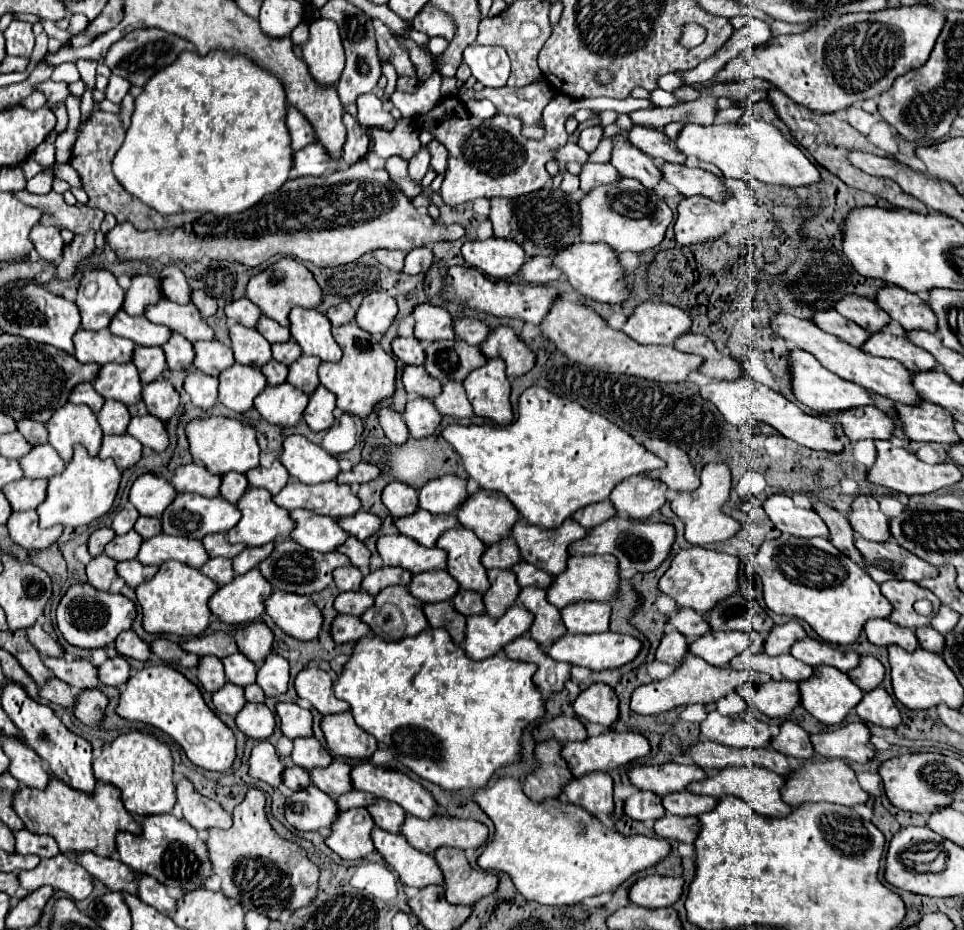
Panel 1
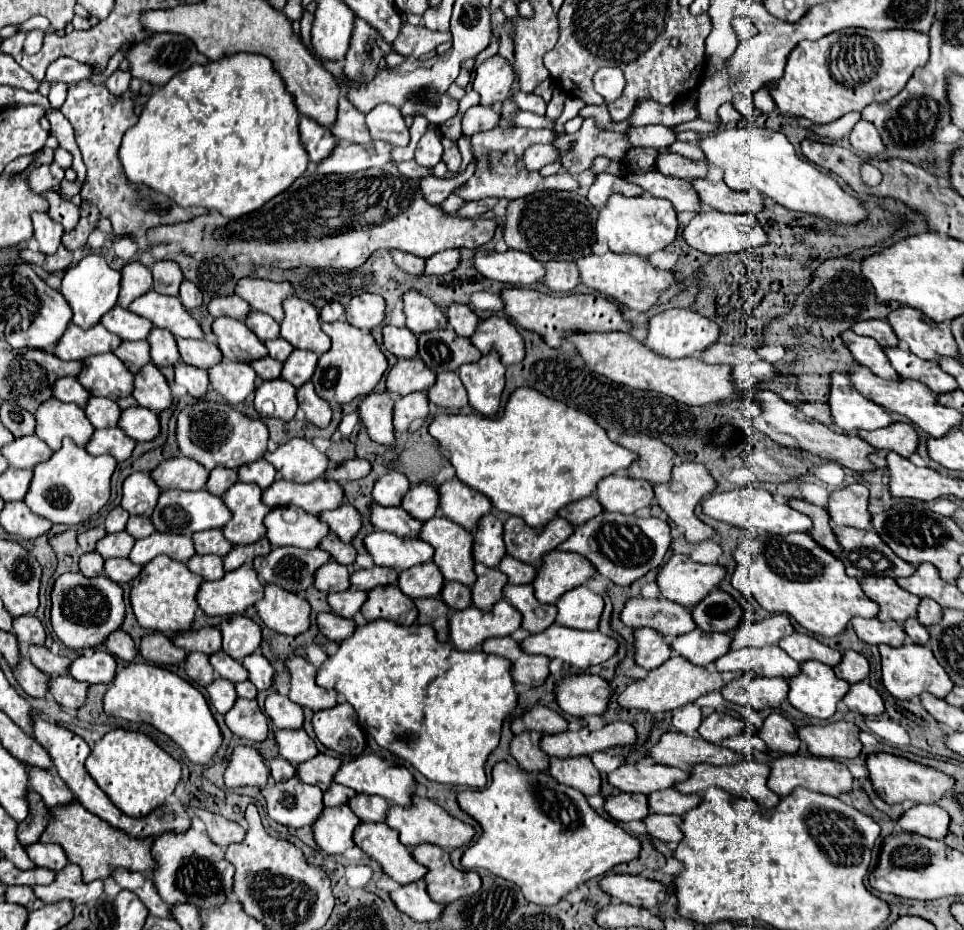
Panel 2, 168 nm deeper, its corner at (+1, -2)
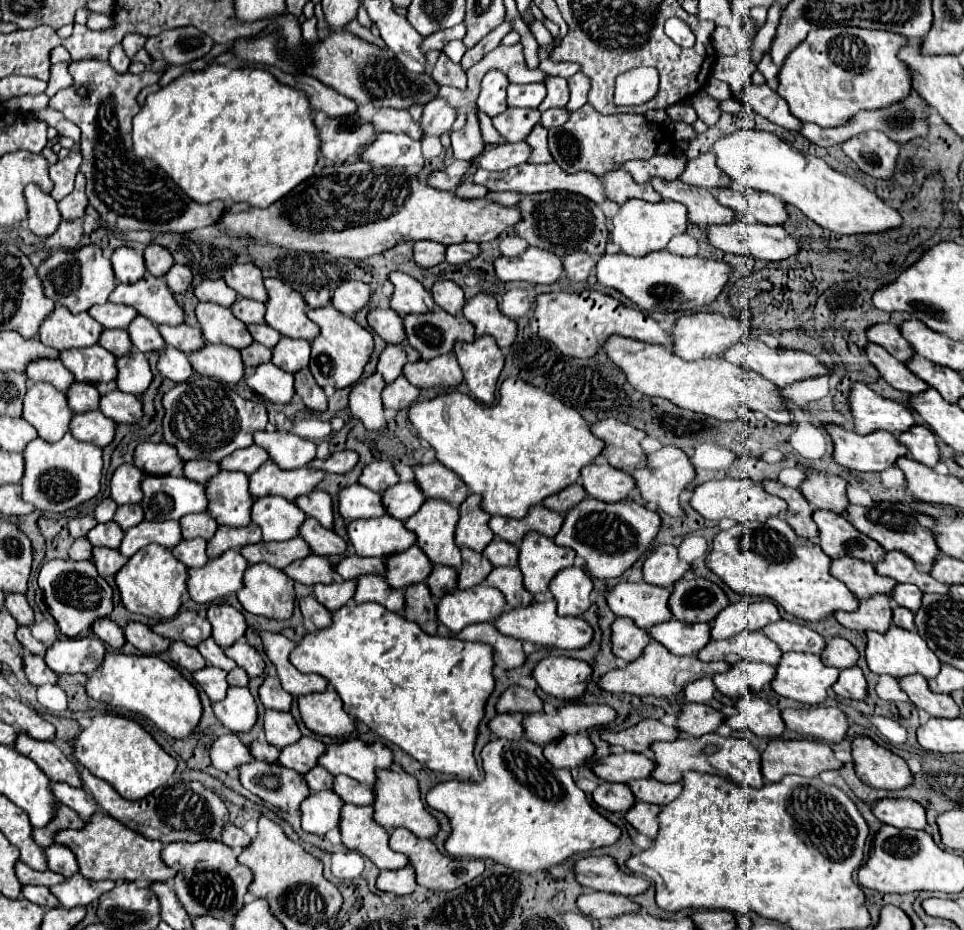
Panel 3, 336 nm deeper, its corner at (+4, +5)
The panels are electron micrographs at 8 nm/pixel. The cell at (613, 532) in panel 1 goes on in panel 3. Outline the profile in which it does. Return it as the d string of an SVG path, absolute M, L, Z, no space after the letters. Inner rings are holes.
M587 496L583 498L583 504L571 508L571 512L565 514L563 526L555 536L555 544L575 550L575 554L587 562L587 570L591 576L599 580L611 580L621 576L639 556L649 552L659 526L659 514L643 508L633 500L607 504Z

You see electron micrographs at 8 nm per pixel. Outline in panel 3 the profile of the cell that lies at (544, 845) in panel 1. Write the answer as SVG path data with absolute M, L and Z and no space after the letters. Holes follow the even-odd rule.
M493 738L481 750L483 778L479 782L439 782L427 794L427 804L447 816L451 832L445 840L445 850L451 856L461 858L491 858L513 870L531 874L545 872L549 866L567 860L573 854L609 846L619 840L621 830L605 820L597 810L591 808L583 790L571 778L569 770L555 768L545 756L539 744L523 740L503 740Z

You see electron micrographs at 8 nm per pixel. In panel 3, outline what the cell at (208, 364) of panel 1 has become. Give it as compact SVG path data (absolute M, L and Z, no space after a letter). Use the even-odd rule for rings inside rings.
M163 324L163 326L159 326L159 332L161 332L167 346L173 346L185 354L191 354L197 348L205 346L203 334L197 326L187 326L187 324L167 326L167 324Z

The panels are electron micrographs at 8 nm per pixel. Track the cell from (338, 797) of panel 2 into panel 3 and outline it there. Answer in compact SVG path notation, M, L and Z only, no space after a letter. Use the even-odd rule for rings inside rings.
M315 766L303 778L307 780L307 786L311 792L321 792L321 790L327 790L333 786L333 776L323 766Z

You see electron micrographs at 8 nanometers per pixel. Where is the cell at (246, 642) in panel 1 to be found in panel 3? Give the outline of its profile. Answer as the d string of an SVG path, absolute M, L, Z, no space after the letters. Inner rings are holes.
M211 604L207 610L207 620L211 622L211 636L221 648L235 644L247 630L243 614L229 604Z

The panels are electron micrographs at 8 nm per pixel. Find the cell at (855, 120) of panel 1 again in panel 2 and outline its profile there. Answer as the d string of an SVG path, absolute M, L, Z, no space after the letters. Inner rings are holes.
M860 119L852 133L850 133L850 143L854 149L870 155L870 157L876 157L884 151L884 143L882 143L882 137L878 135L878 131L872 127L872 123L866 123L864 119Z

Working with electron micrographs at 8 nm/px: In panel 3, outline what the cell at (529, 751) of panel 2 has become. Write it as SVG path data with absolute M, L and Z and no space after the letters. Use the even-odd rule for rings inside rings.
M507 712L507 714L495 714L495 718L489 720L489 728L495 736L507 738L507 740L519 740L523 738L523 716L519 712Z

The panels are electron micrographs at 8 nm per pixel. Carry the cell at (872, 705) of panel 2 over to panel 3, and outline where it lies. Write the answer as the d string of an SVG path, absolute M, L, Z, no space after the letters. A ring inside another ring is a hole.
M859 666L847 668L839 674L839 680L833 684L833 690L841 698L853 698L853 700L865 700L867 696L867 682Z

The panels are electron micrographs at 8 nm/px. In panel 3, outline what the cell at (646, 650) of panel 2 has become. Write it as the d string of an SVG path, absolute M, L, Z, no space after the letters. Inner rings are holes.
M615 618L611 624L611 650L625 662L633 662L649 644L649 640L649 634L637 628L631 618Z

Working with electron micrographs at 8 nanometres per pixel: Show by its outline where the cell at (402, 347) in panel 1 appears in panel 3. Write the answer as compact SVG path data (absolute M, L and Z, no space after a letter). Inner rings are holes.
M371 308L367 314L367 324L387 342L387 344L399 344L405 338L403 332L403 318L395 310L383 310L383 308Z

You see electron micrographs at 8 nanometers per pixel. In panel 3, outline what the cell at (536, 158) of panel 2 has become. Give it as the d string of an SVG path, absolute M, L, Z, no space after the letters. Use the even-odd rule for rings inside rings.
M527 142L503 144L503 146L495 146L495 148L485 150L481 156L477 156L475 160L471 160L467 164L489 170L489 172L503 172L511 166L519 166L519 164L527 162L529 154L531 154L531 148L527 146Z

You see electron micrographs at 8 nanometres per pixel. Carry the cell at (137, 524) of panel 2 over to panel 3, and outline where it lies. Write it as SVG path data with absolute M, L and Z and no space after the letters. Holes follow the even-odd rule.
M127 504L127 506L119 506L115 516L113 516L113 522L117 522L123 530L139 524L143 520L143 510L139 504Z

